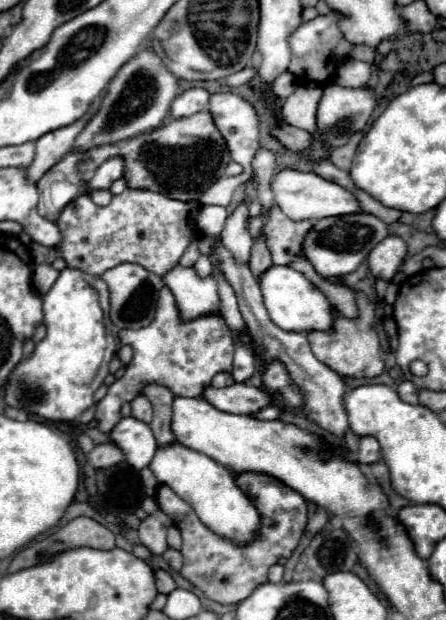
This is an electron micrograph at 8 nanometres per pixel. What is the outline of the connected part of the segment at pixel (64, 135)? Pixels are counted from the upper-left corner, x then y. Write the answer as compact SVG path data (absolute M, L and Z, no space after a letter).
M93 110L85 112L83 118L79 118L77 122L73 122L73 124L69 124L65 128L47 132L45 136L41 136L35 142L37 144L35 160L27 168L27 180L29 180L29 184L37 184L41 180L41 176L45 172L49 172L49 168L53 168L53 164L57 164L73 148L75 138L79 136L81 128L85 128L85 124L89 124L91 118L93 118Z

